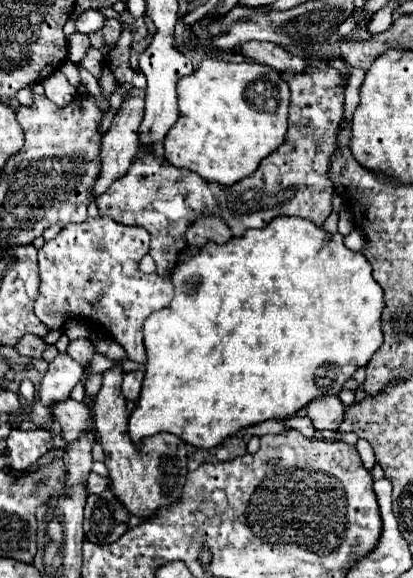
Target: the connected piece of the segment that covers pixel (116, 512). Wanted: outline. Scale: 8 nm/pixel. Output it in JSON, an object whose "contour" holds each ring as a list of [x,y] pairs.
{"contour":[[[106,487],[100,495],[88,495],[84,507],[84,533],[94,543],[116,541],[128,531],[130,513],[116,499],[112,487]]]}

